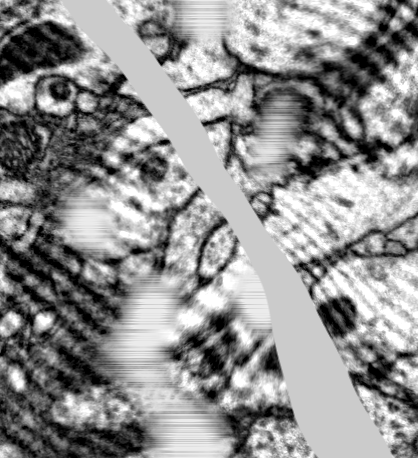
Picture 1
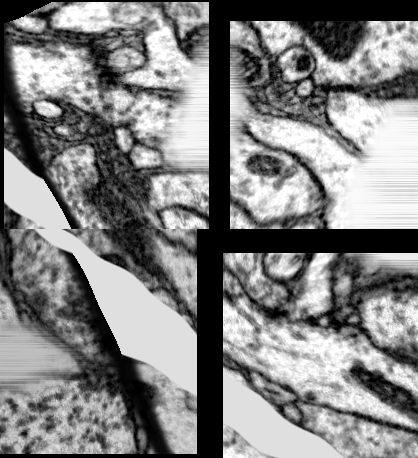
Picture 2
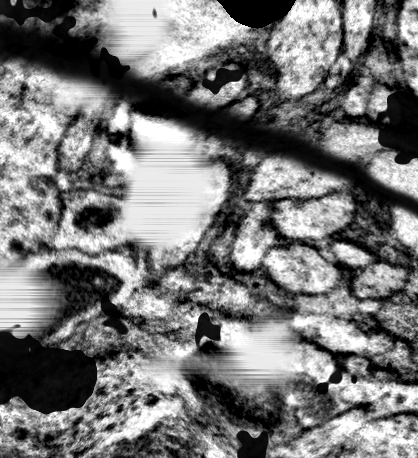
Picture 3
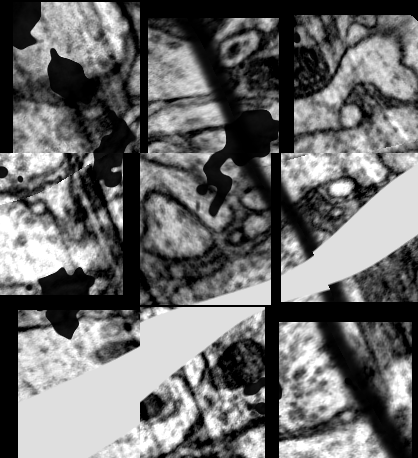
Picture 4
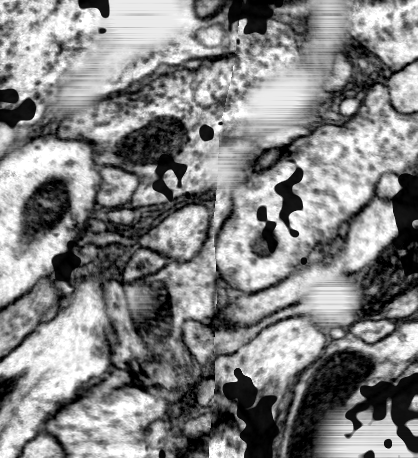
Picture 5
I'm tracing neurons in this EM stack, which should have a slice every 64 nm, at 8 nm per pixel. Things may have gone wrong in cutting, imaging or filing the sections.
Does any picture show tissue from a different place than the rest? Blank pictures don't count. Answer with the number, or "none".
3

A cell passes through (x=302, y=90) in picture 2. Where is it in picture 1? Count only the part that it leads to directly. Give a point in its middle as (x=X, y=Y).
(x=86, y=104)

